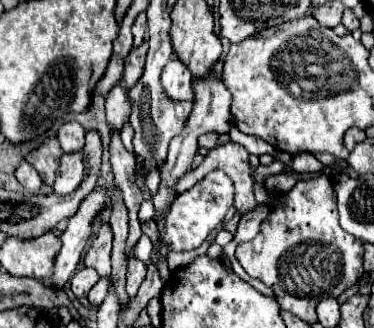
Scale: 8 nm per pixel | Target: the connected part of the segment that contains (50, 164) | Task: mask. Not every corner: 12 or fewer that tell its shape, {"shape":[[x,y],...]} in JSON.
{"shape":[[56,138],[28,154],[44,184],[52,186],[62,148]]}

